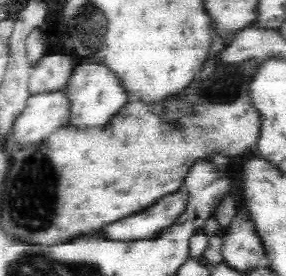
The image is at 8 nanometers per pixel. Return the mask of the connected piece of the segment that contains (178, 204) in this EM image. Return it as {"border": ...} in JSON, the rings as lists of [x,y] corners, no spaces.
{"border":[[[183,191],[163,197],[157,205],[149,207],[147,211],[119,219],[101,229],[103,239],[111,241],[135,241],[135,239],[151,239],[162,229],[169,227],[177,218],[186,212],[187,196]]]}

